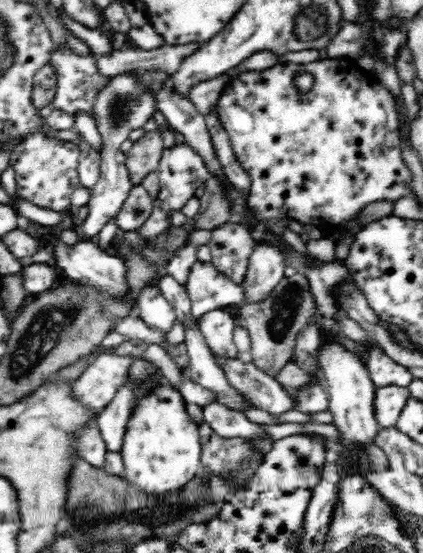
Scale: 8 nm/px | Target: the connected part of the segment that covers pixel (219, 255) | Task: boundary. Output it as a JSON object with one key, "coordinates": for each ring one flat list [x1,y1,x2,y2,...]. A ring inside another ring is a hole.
{"coordinates":[[234,221,211,231,210,262,234,282,243,282,257,239,244,224]]}

